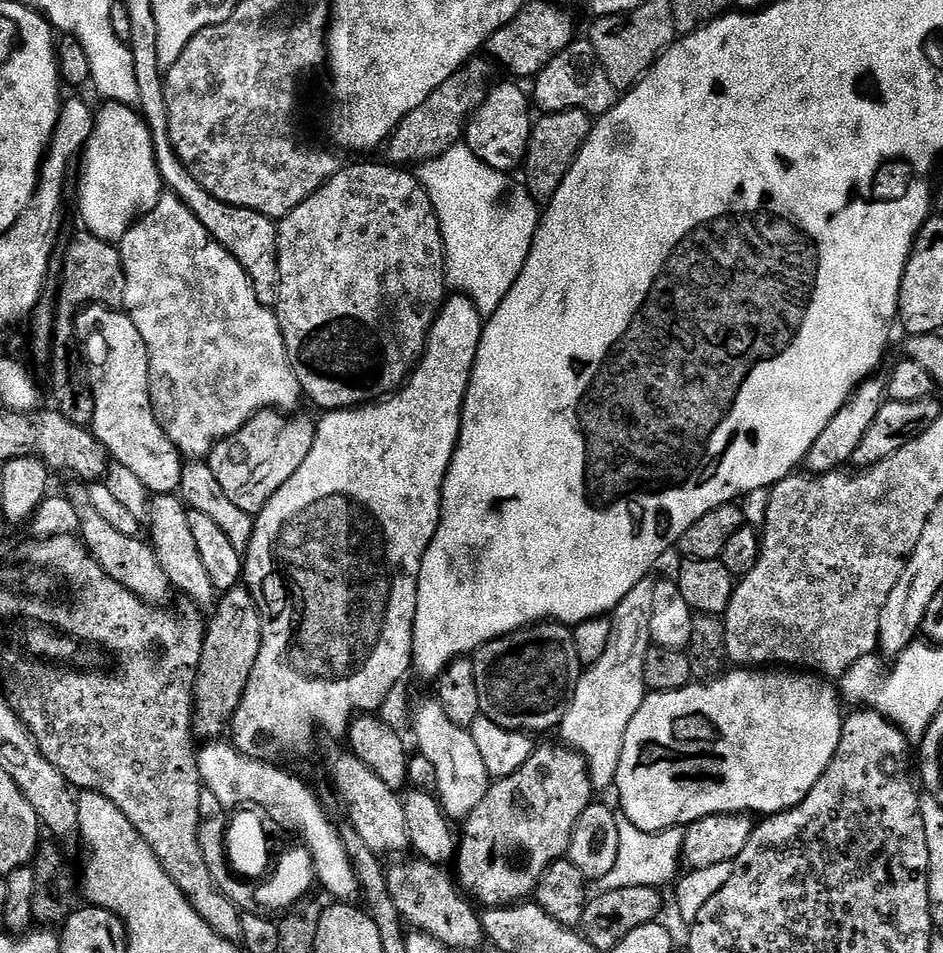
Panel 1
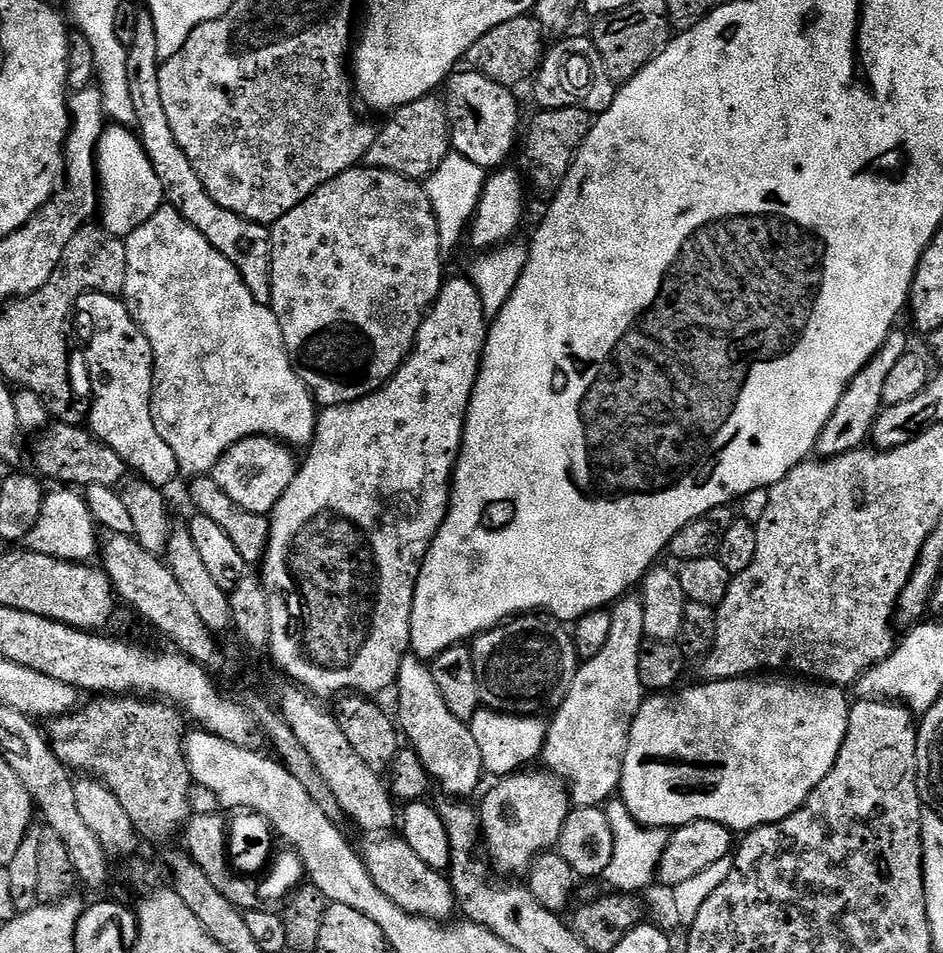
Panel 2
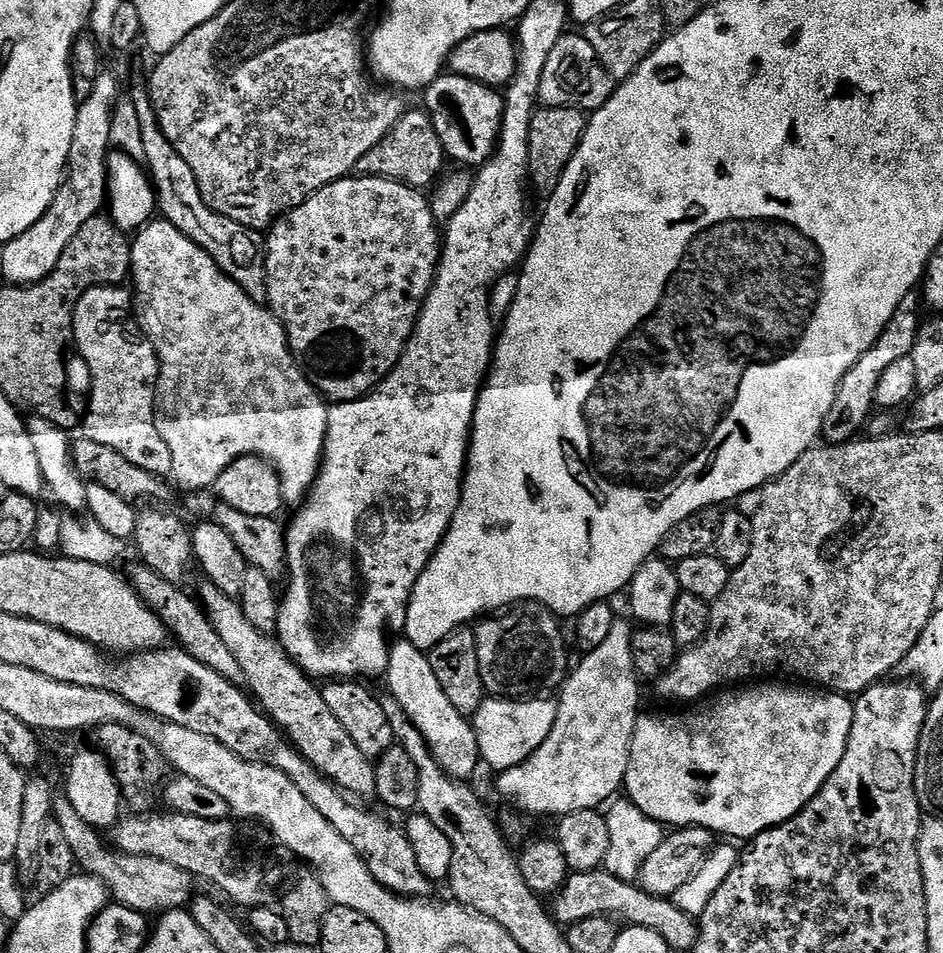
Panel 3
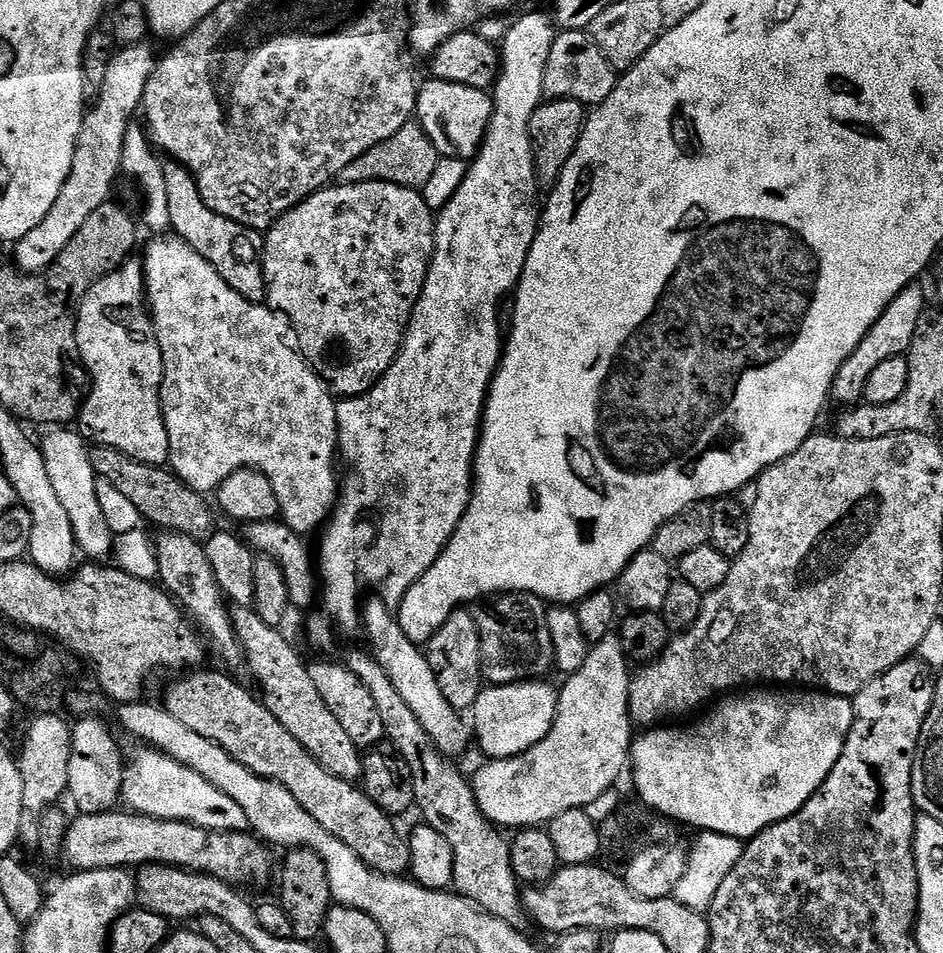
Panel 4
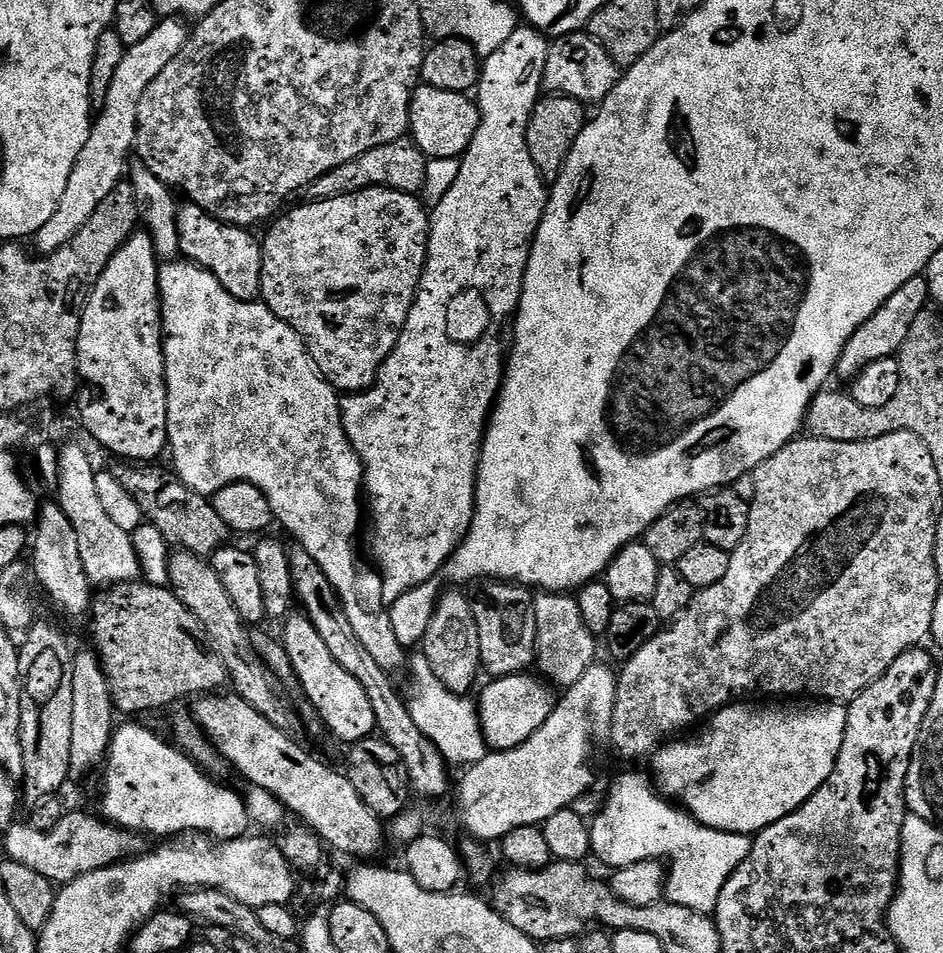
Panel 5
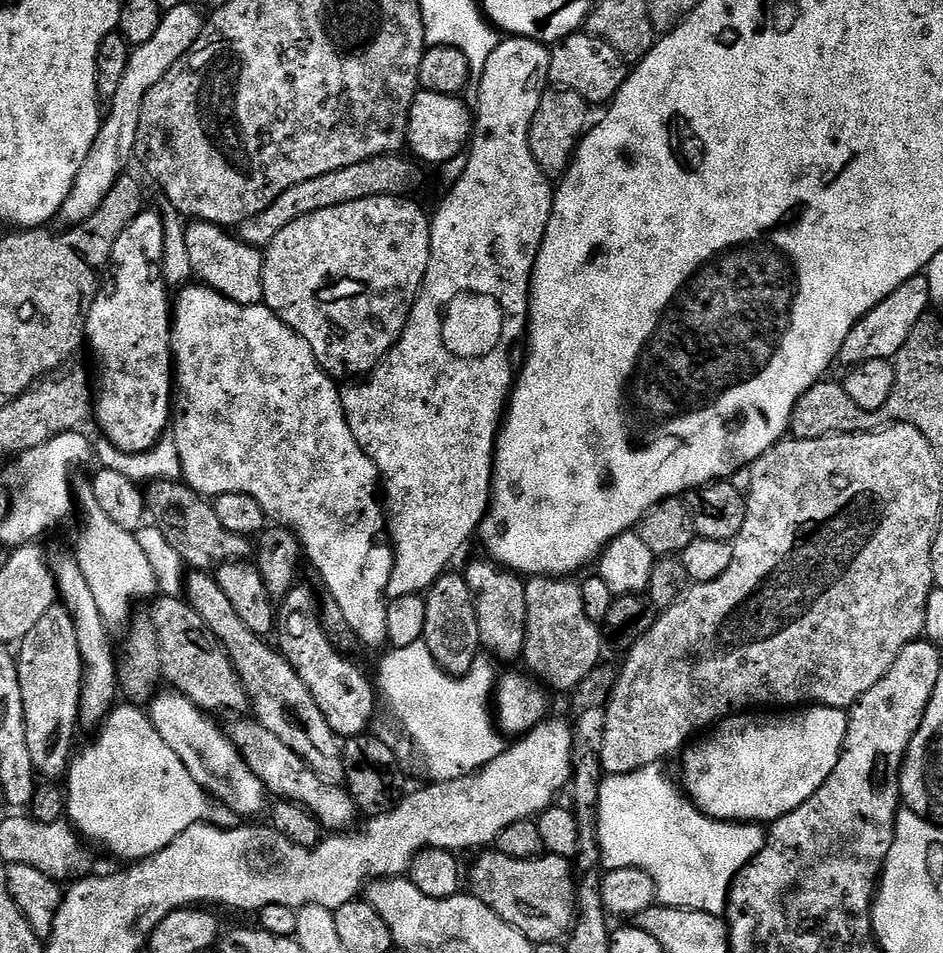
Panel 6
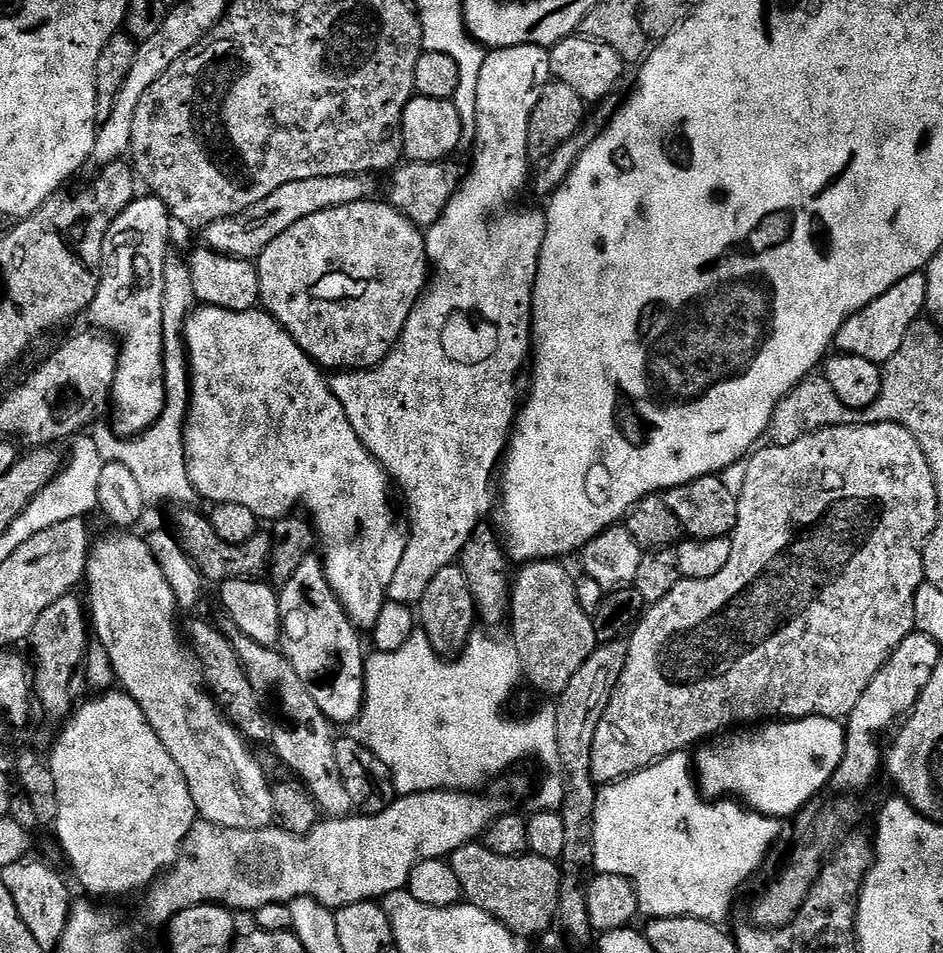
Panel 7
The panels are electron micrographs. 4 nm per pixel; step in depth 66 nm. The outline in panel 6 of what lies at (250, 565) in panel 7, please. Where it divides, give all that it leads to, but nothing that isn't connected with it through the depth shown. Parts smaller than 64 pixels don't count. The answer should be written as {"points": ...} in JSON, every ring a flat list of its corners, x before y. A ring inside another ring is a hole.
{"points":[[151,481,144,492,144,503,150,513,151,523,165,535,171,549,189,569,208,572,221,564,229,564,235,560,247,561,253,555,253,541,246,536,230,534,230,530,226,530,226,526,218,522,215,507,183,482]]}

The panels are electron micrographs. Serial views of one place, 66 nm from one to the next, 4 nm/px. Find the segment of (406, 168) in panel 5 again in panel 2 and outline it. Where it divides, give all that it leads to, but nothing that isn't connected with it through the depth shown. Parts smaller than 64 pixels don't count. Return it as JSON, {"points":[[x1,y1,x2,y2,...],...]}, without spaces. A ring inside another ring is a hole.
{"points":[[433,94,418,98,418,102,410,102,396,109,387,117,388,120,377,131,374,146,366,150,363,163,370,168,390,170,394,174,402,174,411,180,423,181,450,154,450,125,448,110,443,99]]}

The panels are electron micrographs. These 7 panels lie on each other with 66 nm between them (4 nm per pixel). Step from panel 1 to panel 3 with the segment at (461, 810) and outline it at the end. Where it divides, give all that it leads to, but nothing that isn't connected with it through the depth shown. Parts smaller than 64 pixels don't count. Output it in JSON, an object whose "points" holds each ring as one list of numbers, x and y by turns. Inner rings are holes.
{"points":[[400,638,397,644,395,641,388,649,387,680,387,691,396,699,398,706,402,706,406,718,410,718,418,734,422,734,438,766,442,766,442,770,446,770,446,774,455,780,471,781,476,767,482,764,476,732,472,729,469,717,458,714,458,710,454,710,452,703,446,699,446,693,438,682,438,674,434,674,428,661,428,653,406,638]]}

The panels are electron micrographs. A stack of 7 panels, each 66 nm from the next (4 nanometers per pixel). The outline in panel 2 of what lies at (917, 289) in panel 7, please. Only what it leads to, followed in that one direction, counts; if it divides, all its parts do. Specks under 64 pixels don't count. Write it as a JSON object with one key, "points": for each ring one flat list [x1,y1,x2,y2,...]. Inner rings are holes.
{"points":[[893,330,886,338,886,342,882,342,882,346,876,351,874,358,870,358,870,362,866,362,866,366,862,366,862,370,858,370,858,374,854,374,854,378,846,386,842,398,838,398,838,406,834,406,834,414,830,414,830,418,826,418,826,426,822,426,822,430,818,434,814,449,817,457,829,460,847,452,863,449,869,443,874,422,878,418,881,408,885,407,882,398,882,382,886,382,890,369,903,356,908,355,909,351,907,334,900,330]]}

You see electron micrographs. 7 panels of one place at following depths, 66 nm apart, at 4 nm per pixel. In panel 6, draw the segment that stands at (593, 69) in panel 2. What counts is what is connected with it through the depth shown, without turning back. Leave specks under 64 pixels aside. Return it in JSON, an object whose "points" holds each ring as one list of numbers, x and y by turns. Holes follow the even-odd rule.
{"points":[[584,30,559,40,551,45,550,51,552,57,549,81,557,89,578,94,592,106,596,104,604,106,614,99,630,71,629,65,620,57,618,50,606,46,606,42,602,42,596,36,588,35]]}

